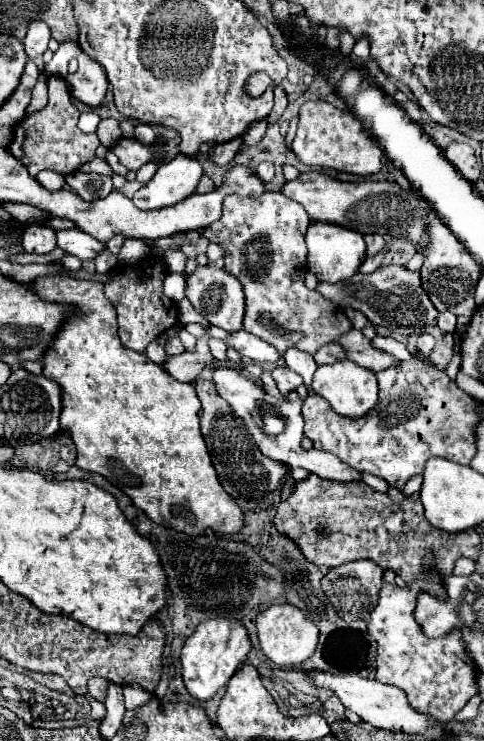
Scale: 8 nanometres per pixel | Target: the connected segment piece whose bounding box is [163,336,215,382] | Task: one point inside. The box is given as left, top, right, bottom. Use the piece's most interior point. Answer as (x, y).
(186, 367)

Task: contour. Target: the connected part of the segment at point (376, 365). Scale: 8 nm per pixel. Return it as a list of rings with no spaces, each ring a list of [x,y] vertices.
[[[351,330],[349,334],[345,334],[339,344],[347,350],[347,358],[353,360],[359,366],[365,366],[373,372],[381,372],[387,370],[389,366],[397,366],[399,360],[379,348],[375,348],[371,344],[369,338],[365,338],[365,334],[361,330]]]

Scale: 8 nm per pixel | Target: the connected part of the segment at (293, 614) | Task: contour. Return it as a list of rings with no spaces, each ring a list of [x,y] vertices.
[[[273,604],[267,610],[257,614],[257,634],[259,634],[259,644],[265,656],[275,662],[281,668],[297,668],[305,660],[309,660],[317,648],[317,638],[319,630],[317,626],[295,606],[291,604]]]

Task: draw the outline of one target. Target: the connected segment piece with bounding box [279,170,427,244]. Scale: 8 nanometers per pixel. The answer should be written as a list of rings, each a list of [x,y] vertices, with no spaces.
[[[303,172],[297,180],[285,182],[279,192],[283,192],[289,200],[299,202],[317,222],[337,224],[361,234],[389,234],[393,230],[393,238],[405,238],[411,244],[427,242],[427,204],[419,200],[415,194],[405,192],[397,182],[339,182],[321,172]]]

